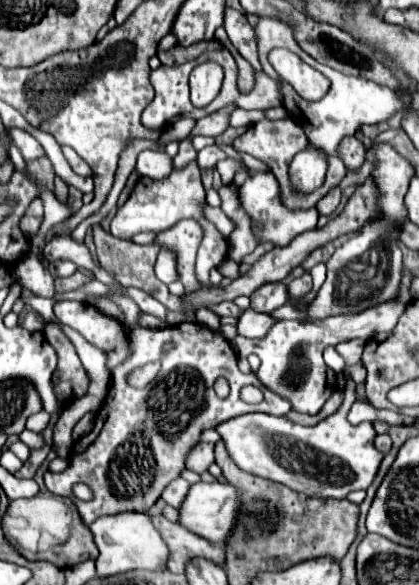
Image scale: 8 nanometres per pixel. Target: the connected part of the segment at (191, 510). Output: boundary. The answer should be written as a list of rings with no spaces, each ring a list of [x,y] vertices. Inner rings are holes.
[[[198,482],[192,484],[186,502],[180,510],[180,524],[190,528],[190,532],[214,542],[214,544],[226,544],[226,540],[234,534],[238,526],[238,516],[242,510],[240,490],[234,488],[228,482]]]

